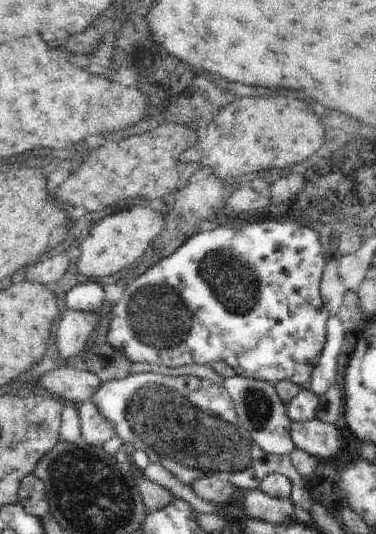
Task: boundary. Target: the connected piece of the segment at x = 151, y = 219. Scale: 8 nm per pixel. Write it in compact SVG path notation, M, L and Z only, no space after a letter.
M134 206L132 210L118 210L116 214L100 220L86 240L78 246L80 248L80 258L76 262L78 274L86 278L98 278L98 276L110 276L120 272L122 268L134 264L138 256L148 248L148 244L158 236L162 230L162 220L164 216L156 210L150 210L146 206Z

